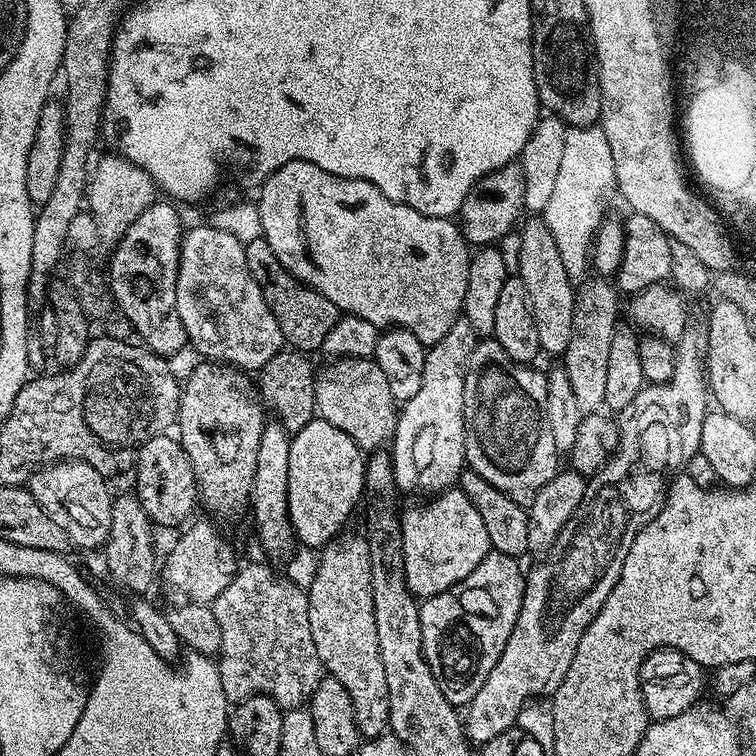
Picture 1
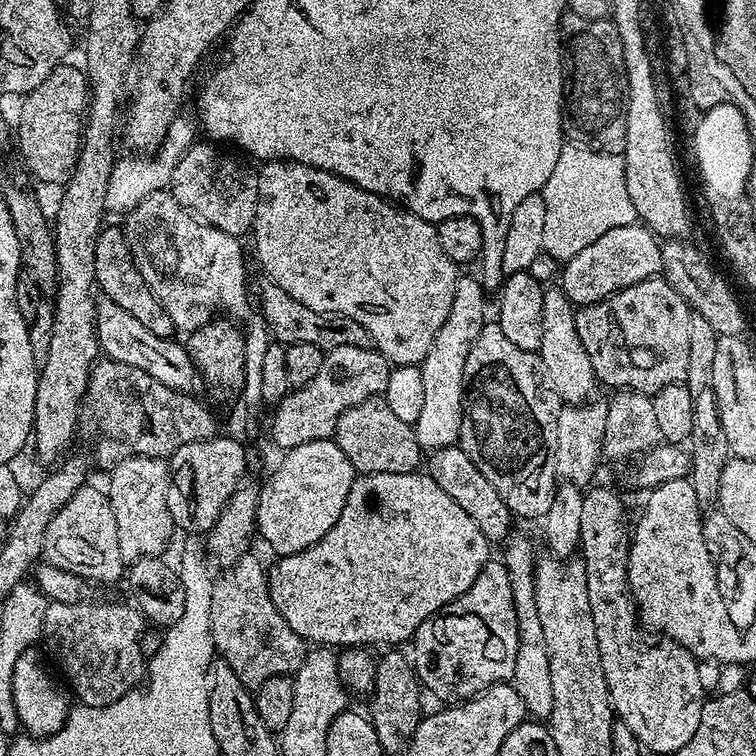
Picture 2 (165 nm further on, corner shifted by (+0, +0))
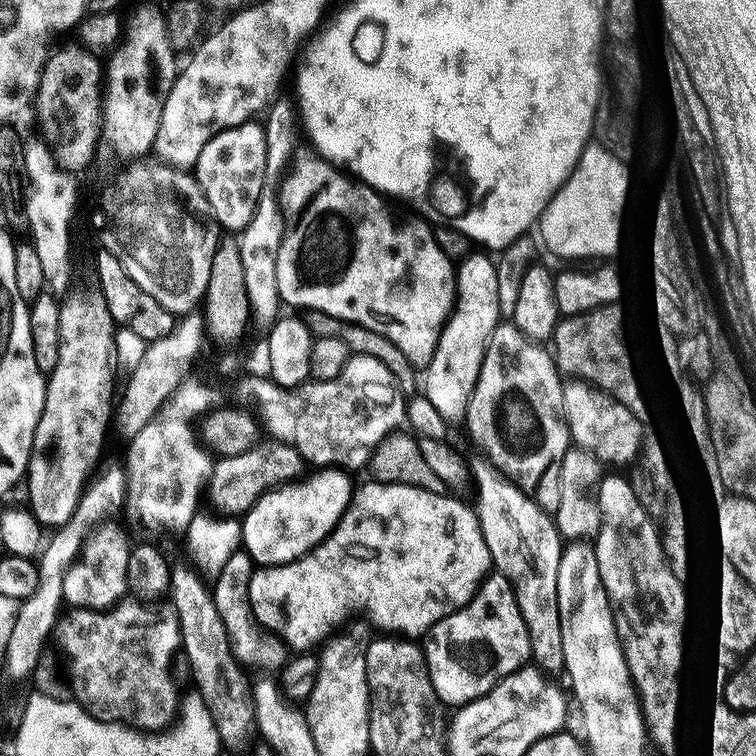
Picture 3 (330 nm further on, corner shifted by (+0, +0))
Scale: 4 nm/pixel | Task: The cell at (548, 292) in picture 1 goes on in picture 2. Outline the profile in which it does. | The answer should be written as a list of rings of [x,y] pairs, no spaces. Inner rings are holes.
[[[549,287],[545,291],[539,354],[546,366],[548,380],[559,394],[561,401],[568,406],[583,405],[589,399],[587,396],[591,394],[592,387],[598,384],[596,371],[592,369],[590,362],[590,354],[586,354],[586,346],[582,346],[582,338],[578,338],[576,313],[577,309],[564,293],[563,287]]]

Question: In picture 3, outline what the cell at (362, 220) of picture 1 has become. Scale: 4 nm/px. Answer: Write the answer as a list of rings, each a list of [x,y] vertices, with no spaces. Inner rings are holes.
[[[297,155],[278,184],[282,235],[276,250],[276,277],[281,301],[382,334],[382,338],[394,342],[413,369],[427,368],[456,297],[453,261],[442,254],[429,221],[416,214],[395,216],[383,195],[328,163],[323,156],[311,155]]]

